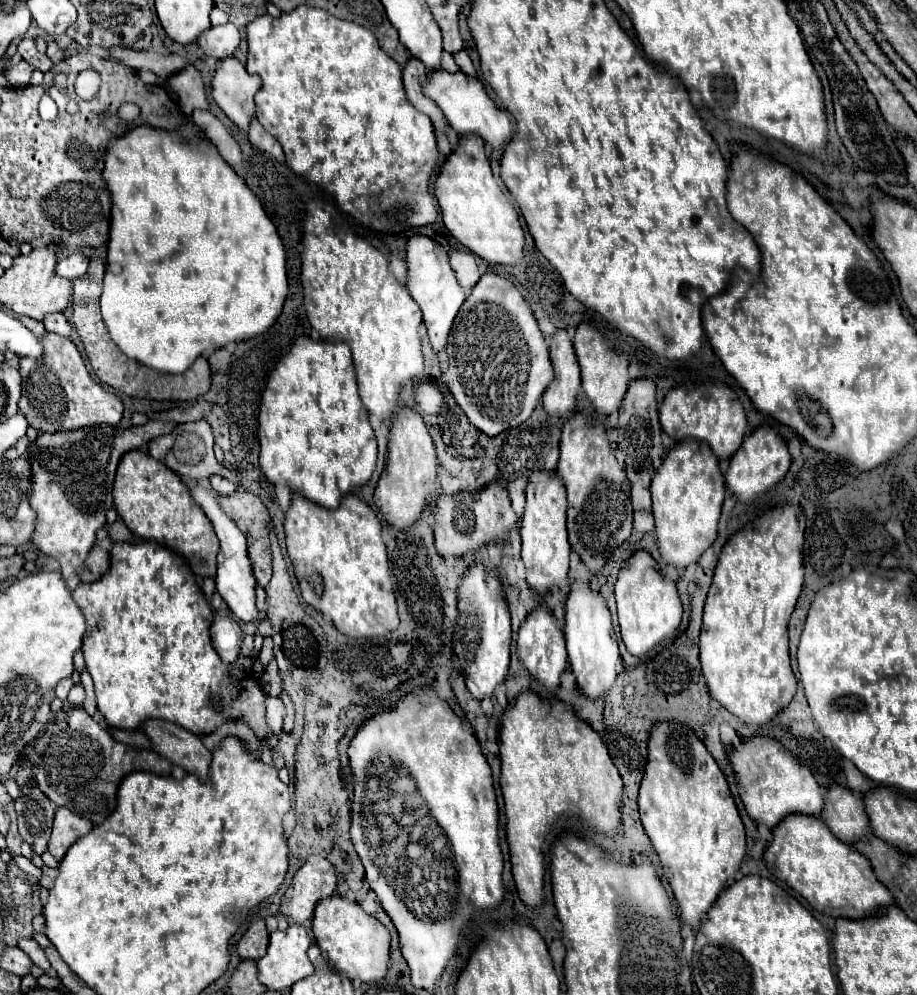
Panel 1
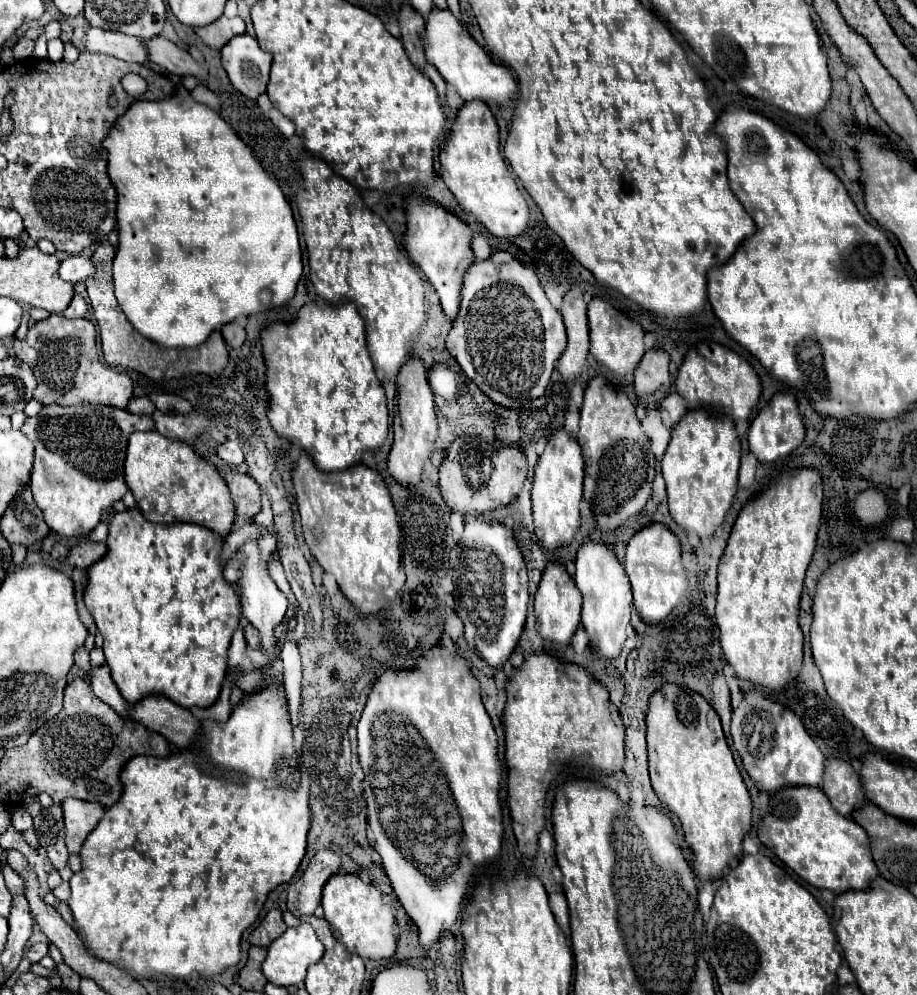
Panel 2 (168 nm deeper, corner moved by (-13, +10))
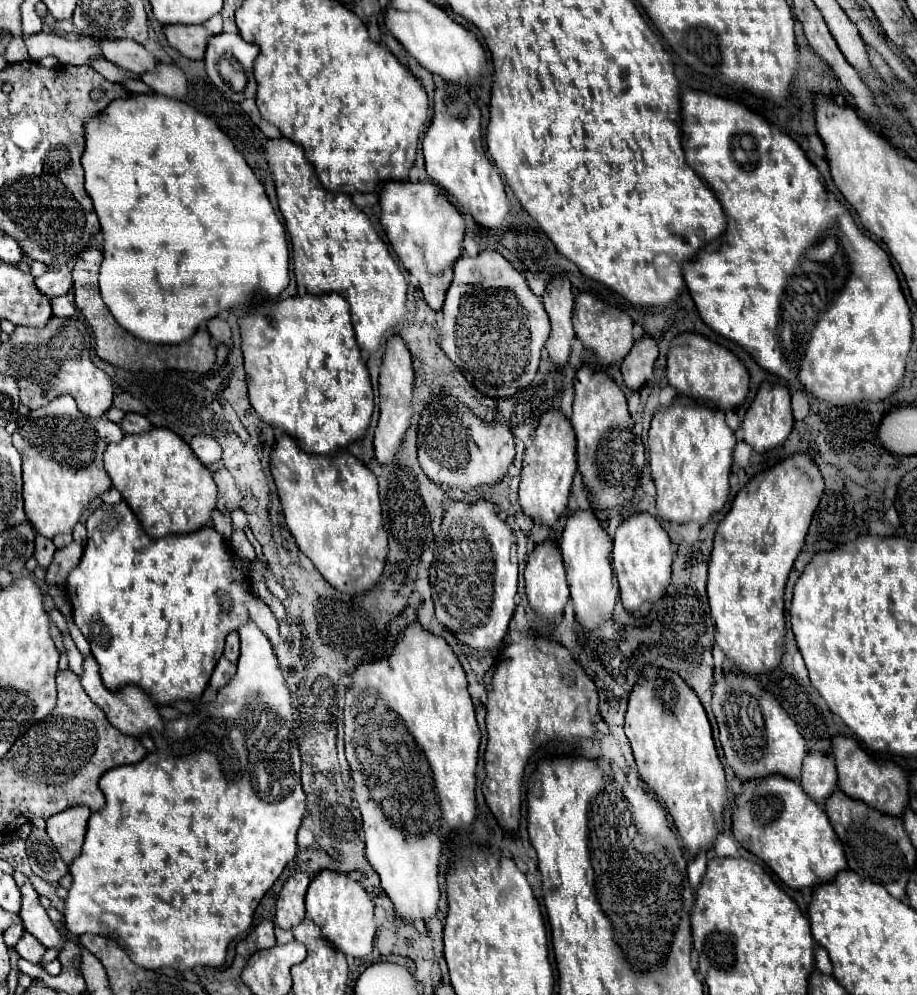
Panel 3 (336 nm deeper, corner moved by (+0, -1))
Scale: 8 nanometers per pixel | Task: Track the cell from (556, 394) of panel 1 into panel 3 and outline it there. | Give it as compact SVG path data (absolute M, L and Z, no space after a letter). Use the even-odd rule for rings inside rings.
M558 276L550 282L544 292L544 308L552 322L552 332L546 342L546 350L550 360L556 366L564 366L570 356L570 346L574 342L574 328L572 328L572 286L566 276Z

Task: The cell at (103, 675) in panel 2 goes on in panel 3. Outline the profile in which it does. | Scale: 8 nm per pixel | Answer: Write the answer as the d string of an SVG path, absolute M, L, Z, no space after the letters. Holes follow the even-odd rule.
M64 636L64 644L66 644L66 654L68 654L70 670L72 670L72 672L76 672L76 676L82 676L82 664L84 664L82 654L78 652L78 648L74 646L74 642L72 642L72 638L70 638L70 636Z

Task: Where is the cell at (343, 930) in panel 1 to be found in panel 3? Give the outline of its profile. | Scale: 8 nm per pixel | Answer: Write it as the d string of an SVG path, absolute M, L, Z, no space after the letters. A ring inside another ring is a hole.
M322 870L310 882L306 892L306 918L314 920L320 926L322 936L342 954L352 958L364 958L374 948L374 902L368 898L366 890L360 882L350 880L346 874L338 874L332 870Z

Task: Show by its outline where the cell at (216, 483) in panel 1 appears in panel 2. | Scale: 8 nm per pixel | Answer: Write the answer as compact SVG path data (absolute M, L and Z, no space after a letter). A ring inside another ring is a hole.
M225 439L225 441L221 443L221 447L217 447L217 455L219 455L229 467L233 467L233 469L243 463L243 451L241 451L241 447L239 447L235 441L229 441L229 439Z

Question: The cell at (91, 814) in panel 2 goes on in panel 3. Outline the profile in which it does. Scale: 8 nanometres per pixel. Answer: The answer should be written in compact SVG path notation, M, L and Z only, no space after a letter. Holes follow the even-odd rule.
M72 806L46 820L46 832L66 864L72 864L80 854L84 834L88 828L88 818L90 808Z

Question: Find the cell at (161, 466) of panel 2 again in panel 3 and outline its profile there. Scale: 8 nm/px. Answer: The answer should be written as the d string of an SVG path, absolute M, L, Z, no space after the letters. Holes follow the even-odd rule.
M152 428L144 434L126 436L118 444L108 444L104 468L150 538L190 534L212 524L212 512L216 510L212 472L200 464L192 448L172 430Z

